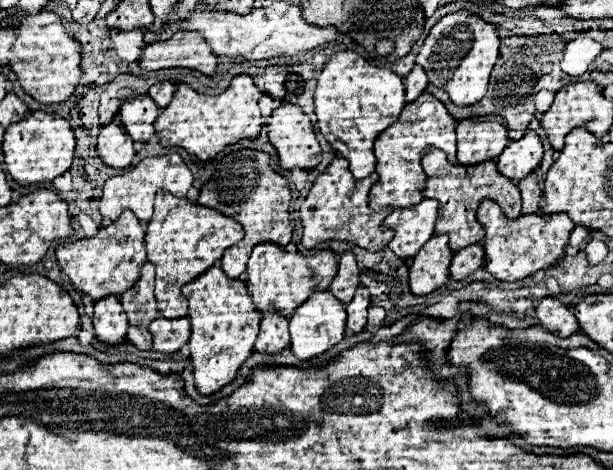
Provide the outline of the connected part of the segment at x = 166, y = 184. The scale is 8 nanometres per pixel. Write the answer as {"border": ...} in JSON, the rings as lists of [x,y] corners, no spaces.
{"border":[[[176,152],[168,154],[168,156],[158,156],[158,158],[144,158],[136,168],[126,170],[124,174],[118,174],[104,184],[104,194],[100,198],[100,214],[114,222],[120,218],[120,214],[124,210],[132,210],[138,216],[138,220],[150,222],[152,200],[158,190],[166,190],[174,196],[184,198],[186,192],[190,190],[192,182],[194,182],[192,172],[188,170],[188,166],[182,162],[180,154],[176,154]]]}

